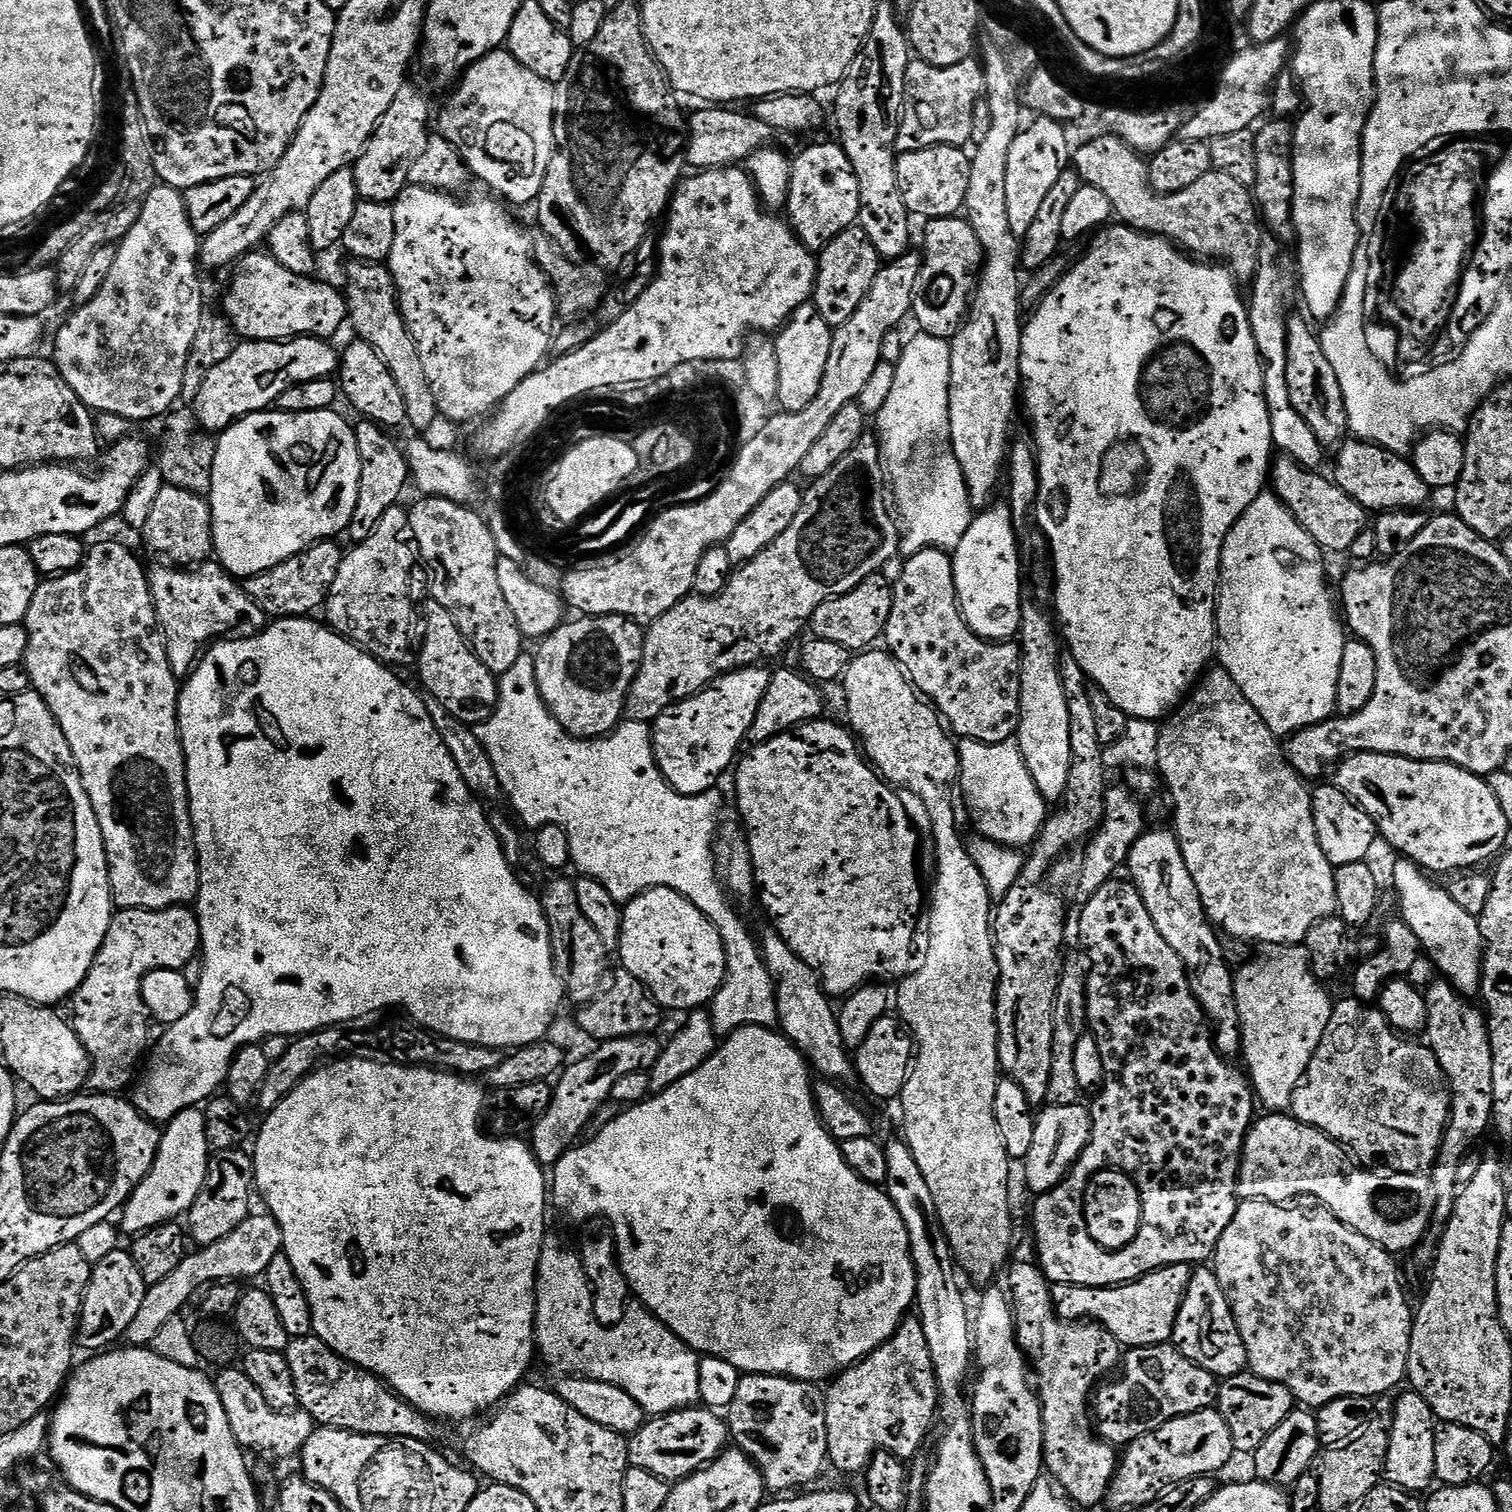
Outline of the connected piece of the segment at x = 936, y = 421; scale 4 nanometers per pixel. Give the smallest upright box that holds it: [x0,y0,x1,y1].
[875,334,974,556]

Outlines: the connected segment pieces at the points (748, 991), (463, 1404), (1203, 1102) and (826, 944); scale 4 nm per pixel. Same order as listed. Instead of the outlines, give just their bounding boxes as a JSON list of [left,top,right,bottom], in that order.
[[475,654,778,1034],[254,1058,550,1422],[1032,879,1257,1288],[734,718,926,998]]

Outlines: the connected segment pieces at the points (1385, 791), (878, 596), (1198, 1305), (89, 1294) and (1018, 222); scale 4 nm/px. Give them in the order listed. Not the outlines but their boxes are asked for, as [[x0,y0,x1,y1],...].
[[1334,752,1510,872],[811,574,892,654],[1171,1266,1248,1378],[76,1250,148,1354],[1006,116,1070,238]]

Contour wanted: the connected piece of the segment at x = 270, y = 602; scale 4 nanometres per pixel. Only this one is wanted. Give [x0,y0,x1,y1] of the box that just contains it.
[243,542,342,618]

